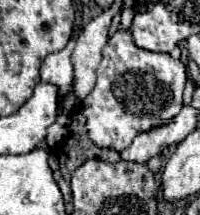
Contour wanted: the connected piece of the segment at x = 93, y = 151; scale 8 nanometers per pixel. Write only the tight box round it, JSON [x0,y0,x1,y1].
[59,115,121,179]

